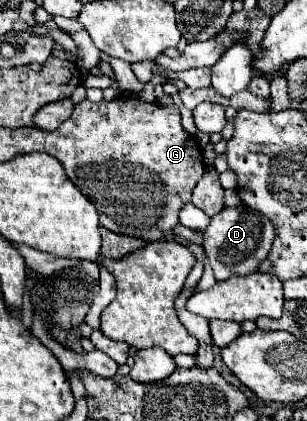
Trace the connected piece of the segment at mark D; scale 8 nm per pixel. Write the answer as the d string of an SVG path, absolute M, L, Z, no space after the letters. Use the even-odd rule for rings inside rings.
M245 205L225 207L221 213L211 217L211 223L203 231L203 249L209 255L213 275L217 281L257 271L259 263L265 259L271 245L273 245L273 223L269 223L265 215L257 215L257 211L249 211L249 207Z

